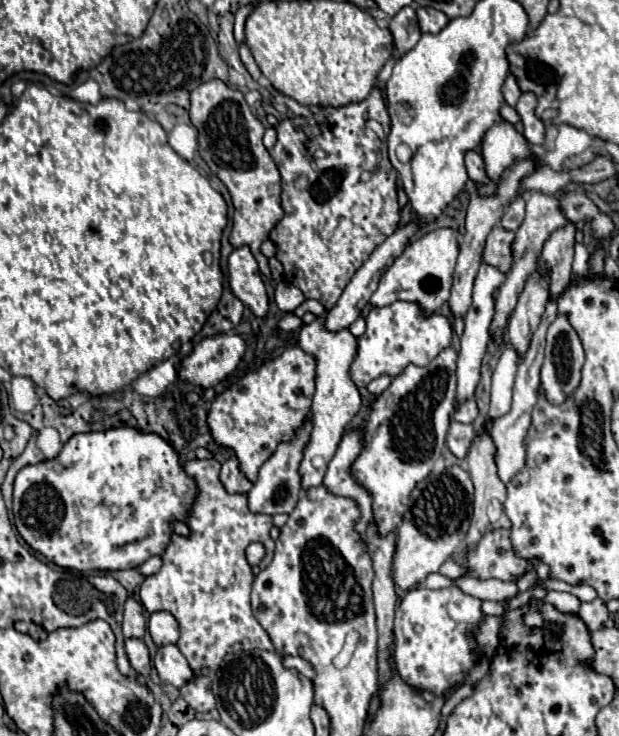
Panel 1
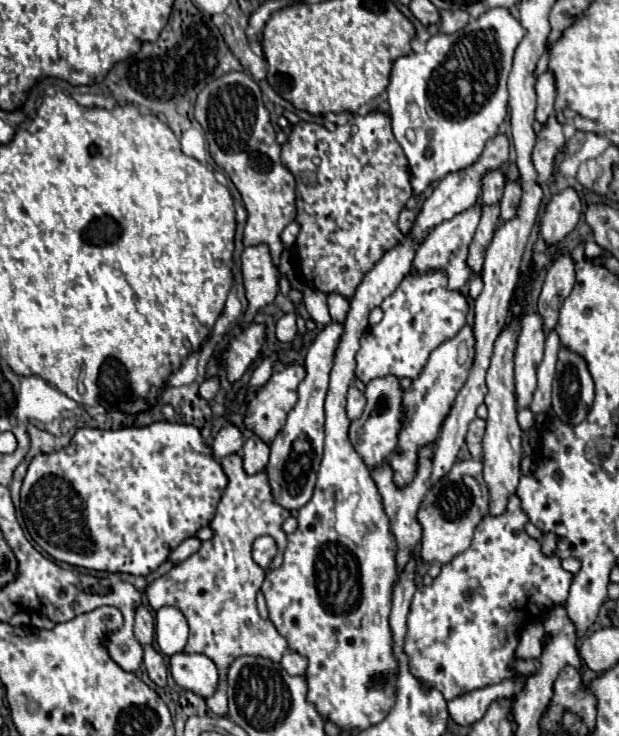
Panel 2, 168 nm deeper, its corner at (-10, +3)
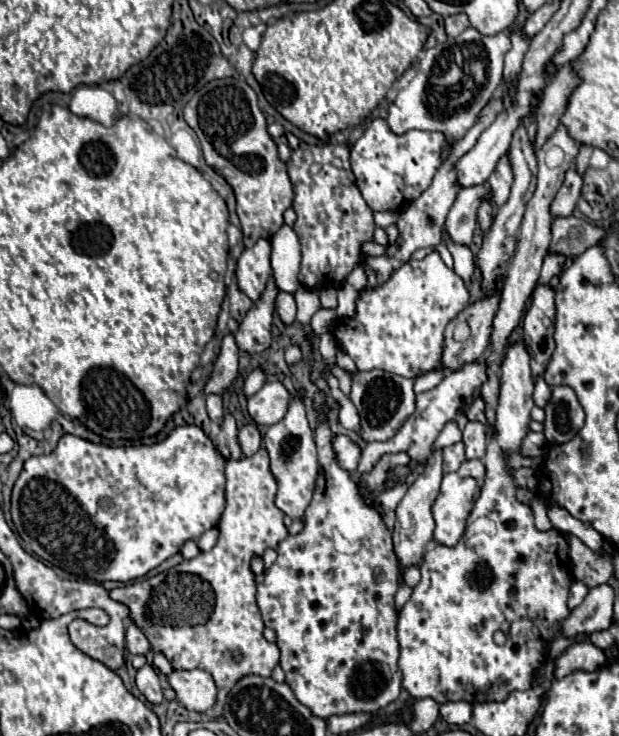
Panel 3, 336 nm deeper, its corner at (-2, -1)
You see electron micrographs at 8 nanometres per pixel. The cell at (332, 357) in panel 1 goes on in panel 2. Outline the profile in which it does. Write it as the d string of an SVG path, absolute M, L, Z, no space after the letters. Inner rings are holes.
M350 385L348 389L348 395L346 395L346 415L352 421L358 419L364 411L364 405L366 405L366 397L360 389L356 389L354 385Z

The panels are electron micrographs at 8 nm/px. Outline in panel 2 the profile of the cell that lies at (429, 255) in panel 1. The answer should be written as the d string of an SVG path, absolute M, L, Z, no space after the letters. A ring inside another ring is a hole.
M474 205L466 209L464 213L458 213L458 217L444 221L442 225L434 227L428 237L420 243L416 249L414 261L412 261L412 273L434 273L434 271L444 271L448 277L448 289L450 291L460 291L472 277L468 265L466 265L466 253L468 245L474 237L474 231L480 221L480 205Z

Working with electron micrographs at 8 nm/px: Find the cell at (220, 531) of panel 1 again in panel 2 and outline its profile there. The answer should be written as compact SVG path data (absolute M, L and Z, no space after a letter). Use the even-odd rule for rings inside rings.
M228 455L220 461L220 465L228 477L228 487L222 493L214 519L210 521L214 537L210 541L202 541L200 549L194 555L174 565L160 579L152 581L146 589L146 595L152 609L172 605L186 615L190 625L190 639L184 651L202 653L216 663L220 683L216 693L206 699L206 705L210 707L212 713L226 715L228 665L240 655L256 655L280 661L284 649L288 649L286 639L276 631L274 623L262 619L258 613L256 595L264 581L264 569L258 567L258 563L252 559L250 547L258 535L274 537L279 548L270 568L280 567L286 547L286 535L282 531L282 523L290 517L290 511L272 503L270 485L266 485L264 471L256 475L244 473L240 455Z

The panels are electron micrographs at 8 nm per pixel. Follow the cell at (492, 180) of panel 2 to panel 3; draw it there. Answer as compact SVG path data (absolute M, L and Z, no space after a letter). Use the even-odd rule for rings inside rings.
M482 201L480 209L478 209L478 225L480 225L484 235L488 233L490 225L492 225L492 211L494 211L494 207L488 201Z

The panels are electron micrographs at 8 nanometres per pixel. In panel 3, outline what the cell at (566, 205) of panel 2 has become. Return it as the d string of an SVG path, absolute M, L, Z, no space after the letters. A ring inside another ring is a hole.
M572 167L568 173L566 173L566 179L560 187L560 191L556 193L554 201L552 201L552 215L554 217L566 217L566 215L572 215L578 199L580 199L580 189L582 189L582 177L580 173Z

